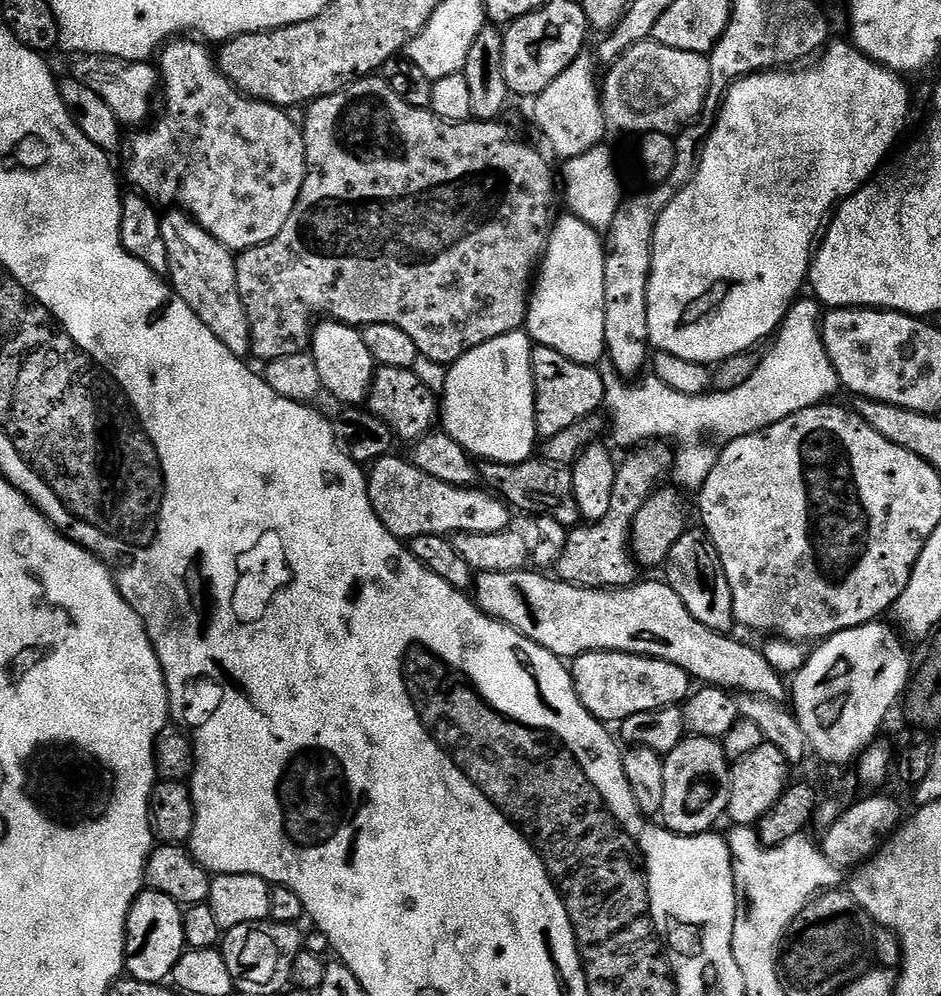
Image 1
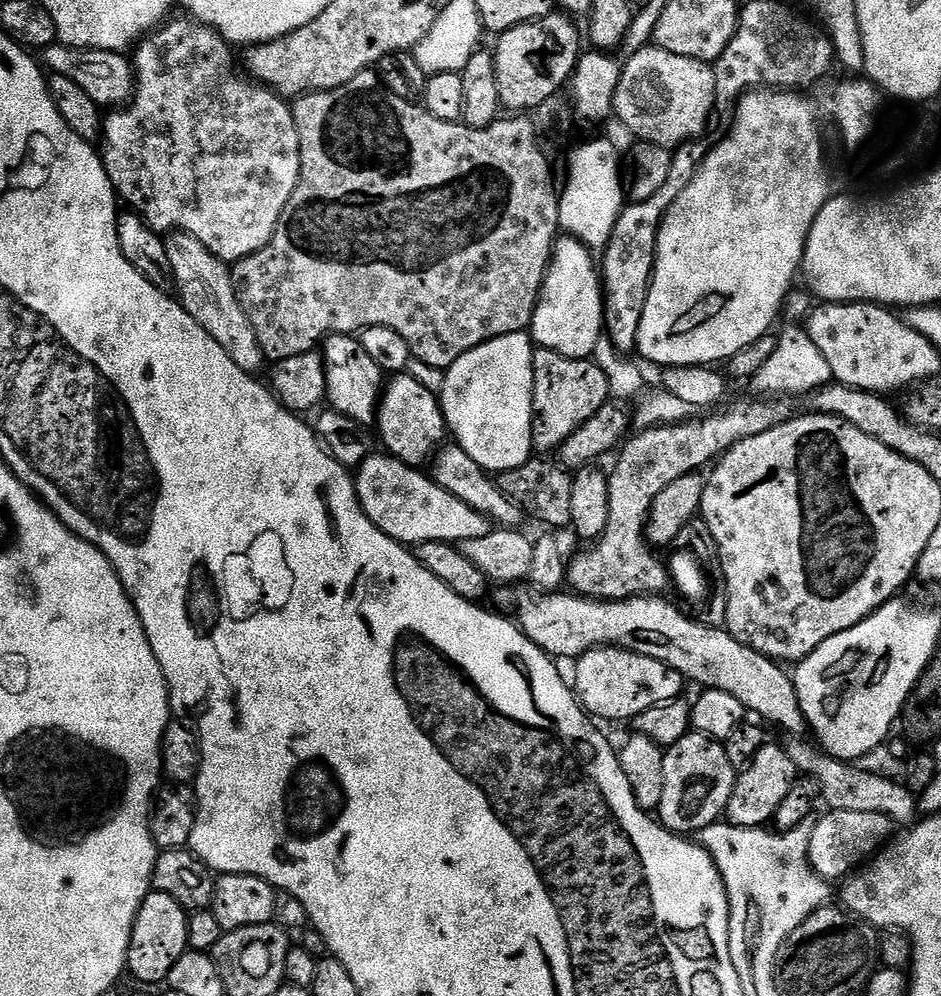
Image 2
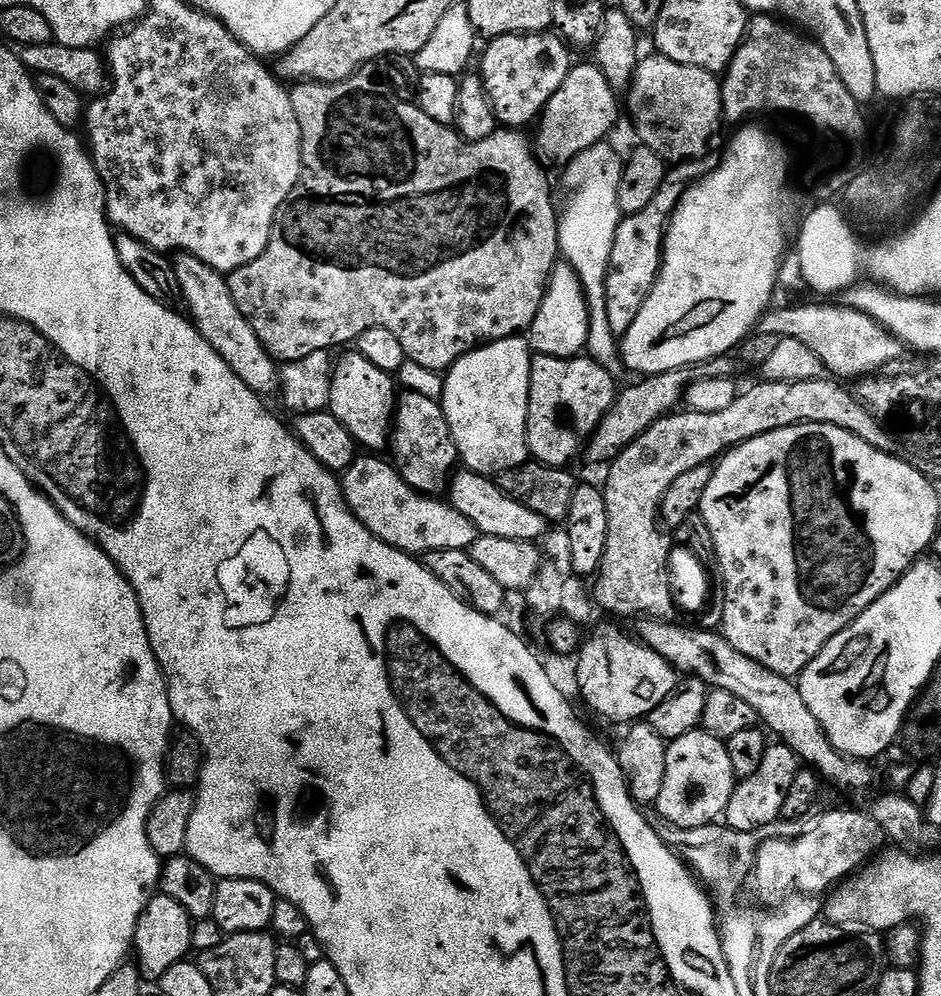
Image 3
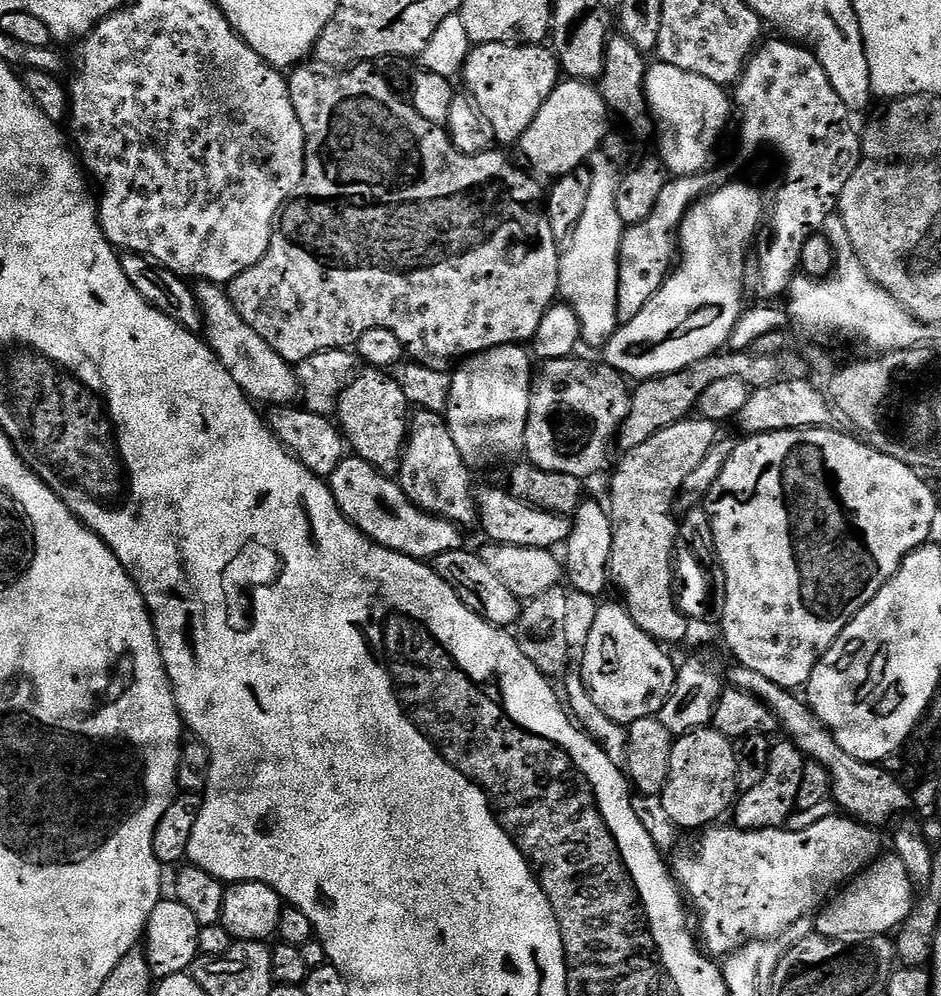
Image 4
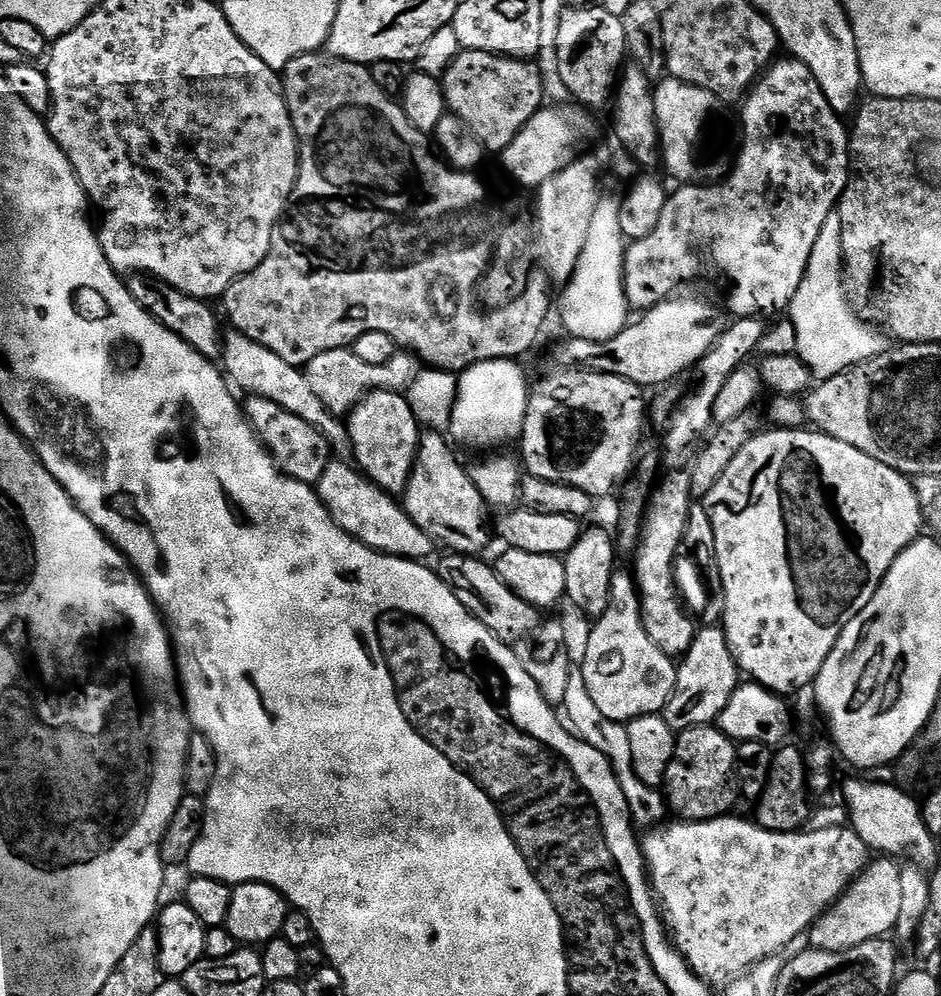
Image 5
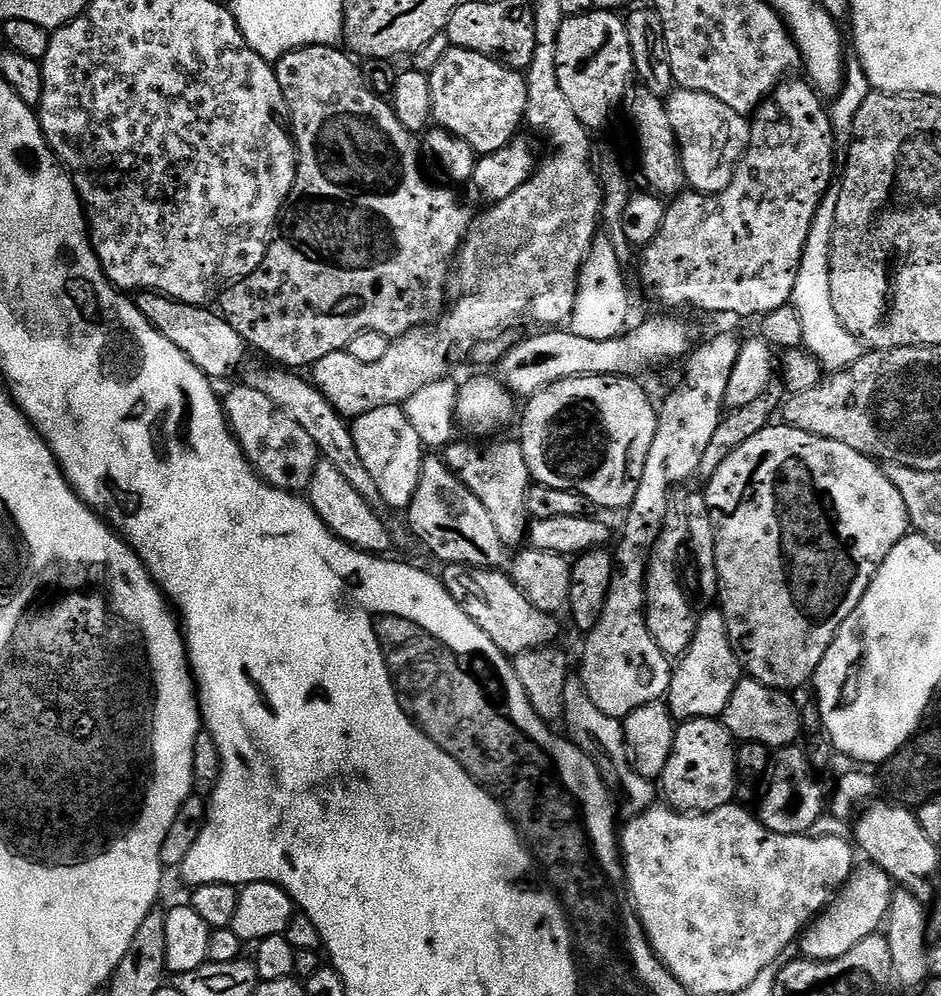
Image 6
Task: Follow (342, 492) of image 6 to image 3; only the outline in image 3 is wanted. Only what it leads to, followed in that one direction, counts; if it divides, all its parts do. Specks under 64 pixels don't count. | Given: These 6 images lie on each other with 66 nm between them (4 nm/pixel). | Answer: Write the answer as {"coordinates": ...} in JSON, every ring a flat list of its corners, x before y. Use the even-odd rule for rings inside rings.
{"coordinates":[[360,454,352,461,352,465,342,474,342,487,344,497,350,506,350,510,382,542,394,546,399,552,407,552,417,558,423,557,425,552,434,550,468,550,476,541,478,535,474,522,466,518,466,514,460,514,452,508,451,503,443,499,429,496,420,492,412,485,407,484,400,476,400,471,387,459,379,460,376,454]]}

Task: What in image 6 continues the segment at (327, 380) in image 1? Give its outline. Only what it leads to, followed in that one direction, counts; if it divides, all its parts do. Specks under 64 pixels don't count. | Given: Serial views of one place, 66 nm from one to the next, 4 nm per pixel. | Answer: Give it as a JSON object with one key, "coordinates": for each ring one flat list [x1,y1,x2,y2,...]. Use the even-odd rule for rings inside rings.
{"coordinates":[[383,404,355,417,350,427,354,446,358,446,358,458,362,458,366,470,374,477,383,503,387,507,407,509,408,503,414,498,414,490,418,490,426,448,420,443,417,431,410,424,403,407,399,404]]}

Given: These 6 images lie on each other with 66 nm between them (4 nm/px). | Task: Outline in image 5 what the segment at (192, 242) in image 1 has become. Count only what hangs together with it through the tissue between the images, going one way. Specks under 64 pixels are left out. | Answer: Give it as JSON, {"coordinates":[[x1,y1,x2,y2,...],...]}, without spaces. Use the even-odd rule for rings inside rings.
{"coordinates":[[235,330,229,333,229,336,227,333,222,340,222,361,224,360,222,368,227,379,241,393,244,391,248,396,270,398,270,402,278,402,278,406,290,410,290,414,298,414,298,418,310,422,310,426,314,426,324,435,329,449,337,457,351,457,353,450,347,423,341,417,330,414,326,406,322,406,322,401,315,396,304,371,290,362,282,362,282,358,278,358,274,350,266,350,266,346,258,346,258,342,246,338,246,334]]}

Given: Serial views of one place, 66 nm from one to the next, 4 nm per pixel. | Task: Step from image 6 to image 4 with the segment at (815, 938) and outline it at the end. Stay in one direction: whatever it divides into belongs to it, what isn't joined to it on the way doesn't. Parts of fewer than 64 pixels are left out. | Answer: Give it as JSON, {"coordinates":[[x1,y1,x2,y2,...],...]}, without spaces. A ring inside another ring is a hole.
{"coordinates":[[894,854,881,855,873,860,847,887,837,891,815,913,815,931,820,934,835,933,836,924,842,923,844,916,864,916,864,920,868,924,900,926,907,920,908,913,913,908,914,895,912,896,912,891,914,891,912,879,906,866,902,866,900,859]]}

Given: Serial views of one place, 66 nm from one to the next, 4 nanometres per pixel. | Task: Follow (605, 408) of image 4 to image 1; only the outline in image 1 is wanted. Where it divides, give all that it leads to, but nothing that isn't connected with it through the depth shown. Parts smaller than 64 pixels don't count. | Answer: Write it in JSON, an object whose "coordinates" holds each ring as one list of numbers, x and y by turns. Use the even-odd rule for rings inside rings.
{"coordinates":[[539,346,532,350,532,377,536,387,536,434,547,438,574,426,582,418,599,413,604,403,604,387,599,367,579,364,558,350]]}

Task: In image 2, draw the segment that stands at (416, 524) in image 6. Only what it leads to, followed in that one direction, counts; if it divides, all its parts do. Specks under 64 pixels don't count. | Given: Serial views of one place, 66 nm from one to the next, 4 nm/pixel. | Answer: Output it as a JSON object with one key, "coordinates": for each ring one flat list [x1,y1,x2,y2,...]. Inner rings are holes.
{"coordinates":[[406,370,387,377,380,406,376,410,374,428,378,433,379,443,380,440,384,443,383,451,387,455,417,470,423,469,431,461,449,435,439,395,428,390]]}

